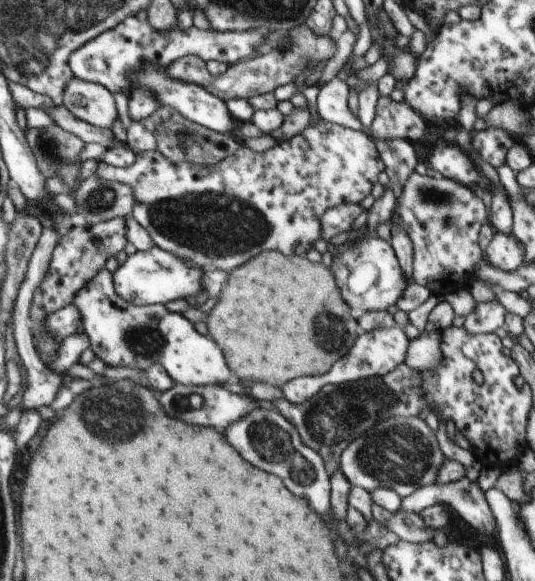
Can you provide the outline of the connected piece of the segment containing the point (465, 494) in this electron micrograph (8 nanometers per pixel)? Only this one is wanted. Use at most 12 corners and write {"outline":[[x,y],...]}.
{"outline":[[467,477],[433,482],[402,498],[400,510],[419,515],[436,502],[456,510],[479,534],[496,520],[484,492]]}

